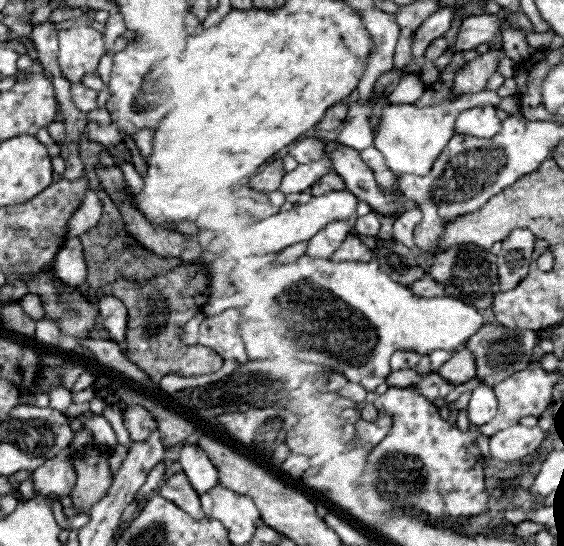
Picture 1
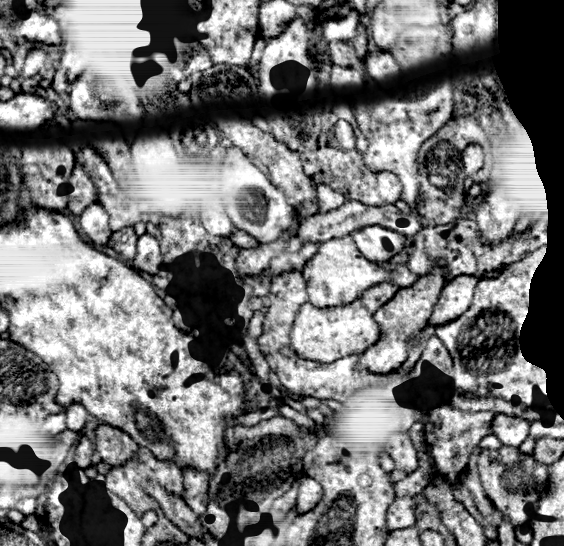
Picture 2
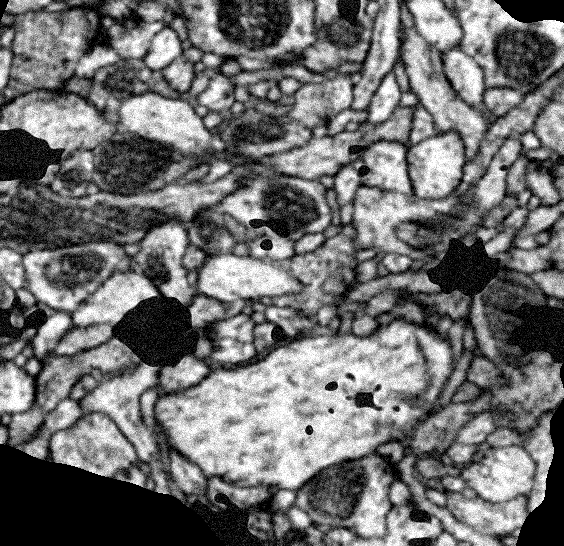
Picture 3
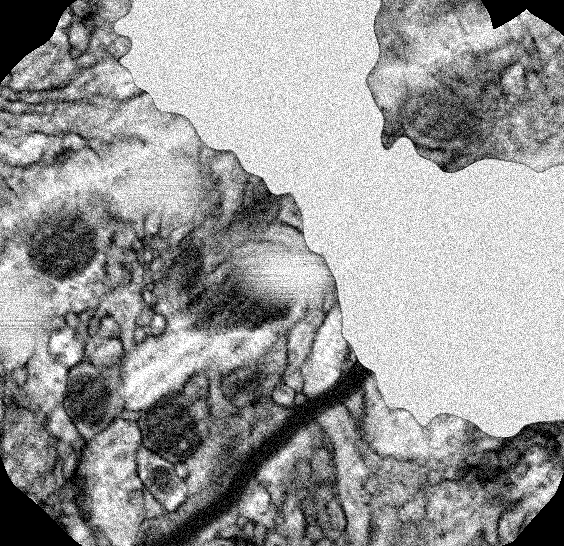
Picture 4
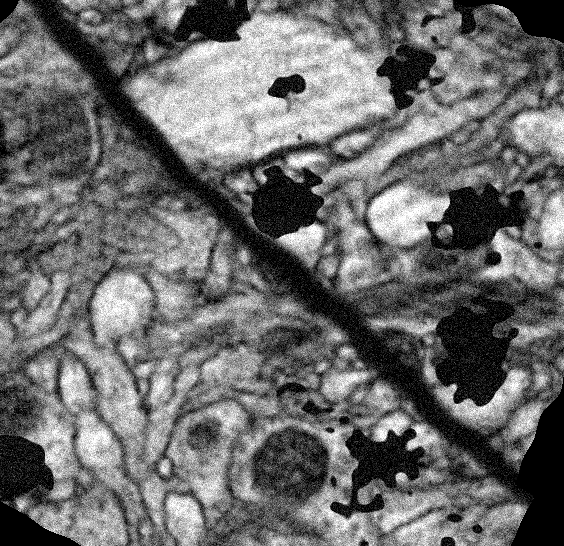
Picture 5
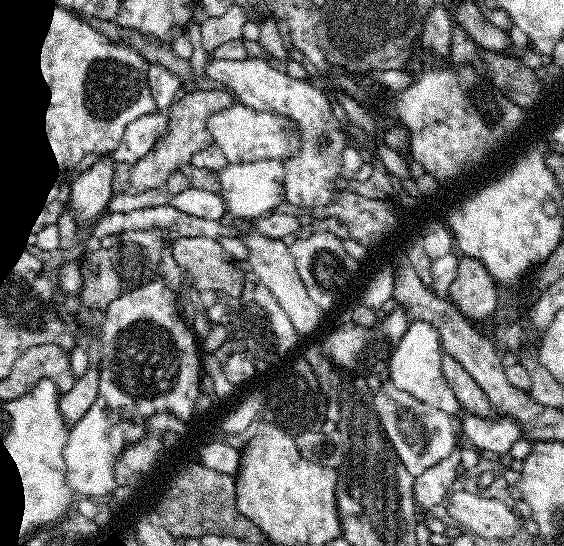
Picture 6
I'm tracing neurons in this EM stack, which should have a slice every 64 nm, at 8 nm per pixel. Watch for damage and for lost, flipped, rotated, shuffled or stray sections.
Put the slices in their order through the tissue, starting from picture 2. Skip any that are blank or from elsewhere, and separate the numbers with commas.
2, 6, 3, 5, 4, 1

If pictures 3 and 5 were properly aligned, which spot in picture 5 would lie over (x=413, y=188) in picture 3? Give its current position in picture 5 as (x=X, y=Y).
(x=147, y=276)

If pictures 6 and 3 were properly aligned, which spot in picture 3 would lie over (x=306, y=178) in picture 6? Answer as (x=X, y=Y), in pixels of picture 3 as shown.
(x=386, y=214)

